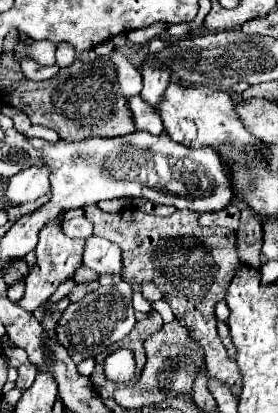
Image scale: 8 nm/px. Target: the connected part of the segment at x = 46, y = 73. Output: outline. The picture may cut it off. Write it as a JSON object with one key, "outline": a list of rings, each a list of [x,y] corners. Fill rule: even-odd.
{"outline":[[[30,54],[22,56],[20,66],[22,66],[24,76],[30,78],[30,80],[48,80],[48,78],[52,78],[58,72],[58,66],[42,66]]]}

